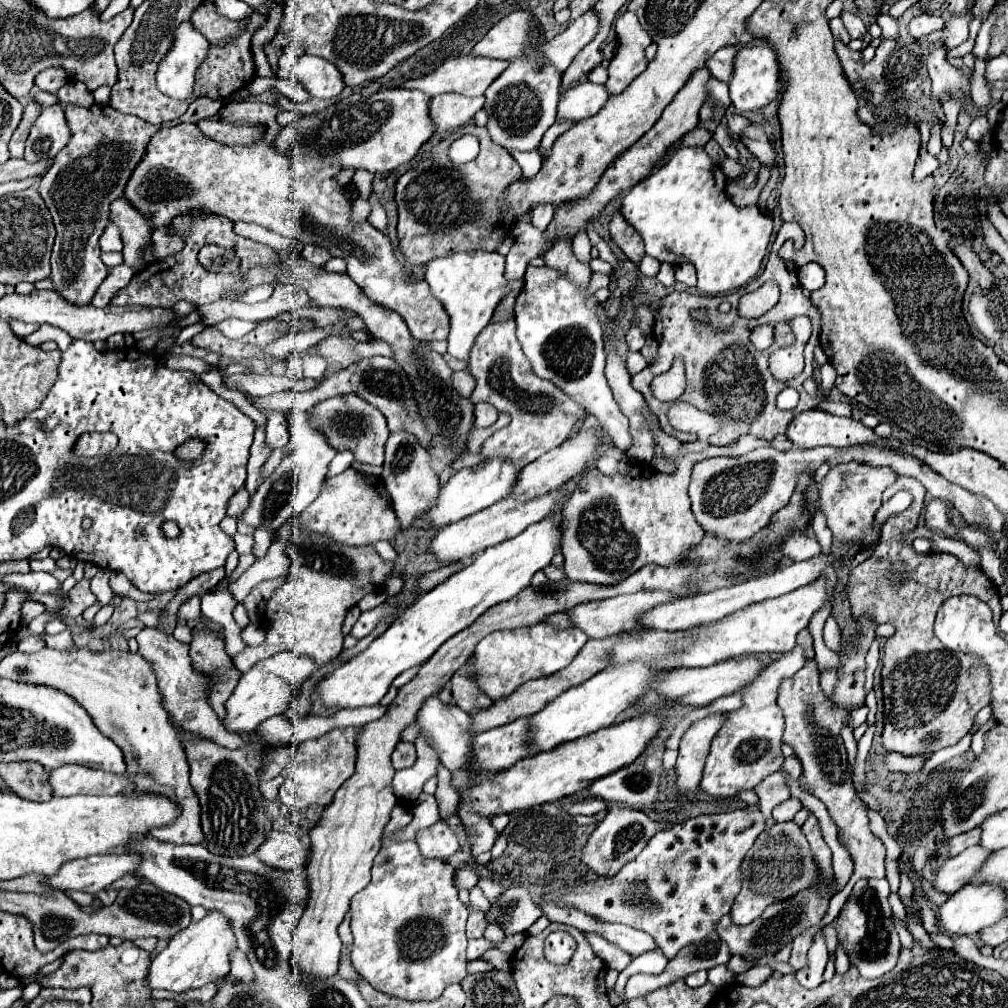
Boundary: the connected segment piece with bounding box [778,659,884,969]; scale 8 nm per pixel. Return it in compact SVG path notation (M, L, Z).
M806 659L804 667L792 675L790 679L784 679L780 683L780 709L786 715L786 731L784 731L784 743L792 745L796 755L802 761L806 783L810 785L810 793L816 795L824 805L828 807L832 819L836 821L840 829L842 845L848 849L848 853L854 859L854 873L846 886L833 895L830 899L828 911L821 922L804 933L800 933L794 939L790 965L794 969L802 969L806 963L806 953L816 937L816 933L829 925L840 913L854 884L863 877L884 877L884 843L870 831L866 805L858 799L854 787L852 787L852 771L848 767L846 749L840 737L840 729L848 725L848 713L836 713L832 705L828 705L828 697L822 693L822 687L818 683L818 663L814 659Z

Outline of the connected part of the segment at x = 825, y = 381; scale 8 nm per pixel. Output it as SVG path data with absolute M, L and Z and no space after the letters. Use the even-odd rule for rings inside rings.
M824 363L820 367L820 389L828 393L834 387L834 379L836 379L836 369L830 363Z

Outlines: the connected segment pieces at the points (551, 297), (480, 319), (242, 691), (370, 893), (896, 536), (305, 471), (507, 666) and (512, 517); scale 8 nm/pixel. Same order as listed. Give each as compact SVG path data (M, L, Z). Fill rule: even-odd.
M528 267L524 277L524 291L516 297L514 317L516 317L516 335L522 345L524 355L528 357L532 371L552 381L558 389L562 389L570 399L574 399L580 407L584 407L590 415L594 415L600 423L600 429L614 441L614 445L622 451L628 451L632 445L632 437L628 433L628 419L620 411L618 403L612 397L612 389L606 383L604 375L604 341L602 329L596 321L596 299L594 293L600 287L610 285L610 275L594 273L592 275L592 293L584 297L568 281L568 277L560 277L554 269L548 267Z
M466 251L448 257L436 257L426 265L426 283L450 315L448 353L456 359L468 361L468 351L476 335L488 325L496 305L516 287L504 277L504 255L492 251Z
M278 653L276 657L268 657L260 663L256 663L248 673L244 673L232 691L230 699L226 701L226 717L224 727L228 733L234 735L248 735L252 733L262 721L280 715L284 707L288 707L288 701L292 699L292 693L306 681L306 677L318 669L318 665L310 657L300 657L294 653Z
M398 803L392 809L392 819L384 831L384 845L376 855L372 867L372 881L366 885L364 891L360 891L352 899L352 907L350 907L352 913L350 927L354 935L352 965L374 989L386 995L400 997L406 1001L420 1001L420 999L432 1001L442 995L444 987L452 983L460 983L466 977L468 939L464 935L464 927L466 927L468 909L458 899L458 889L452 885L452 875L454 875L452 865L438 859L422 857L416 841L398 843L390 839L394 831L406 827L410 821L412 821L412 811Z
M898 477L898 481L884 491L884 501L898 491L910 491L914 497L912 505L906 511L886 519L882 525L880 545L864 563L850 571L846 595L854 617L868 613L878 625L896 625L896 635L884 643L884 747L902 755L930 755L948 745L956 745L970 731L976 713L990 705L988 673L986 669L978 669L978 663L954 661L954 655L922 655L944 651L944 645L940 645L940 639L934 635L936 611L948 597L968 593L982 599L986 605L992 605L993 623L997 631L1002 607L998 587L984 575L982 569L964 567L950 553L916 553L912 545L904 543L904 535L916 529L918 515L924 507L926 489L916 479ZM892 569L908 573L908 581L892 583L888 579Z
M286 411L286 427L290 433L288 443L284 445L284 459L276 467L276 471L260 485L254 493L248 511L244 513L244 521L252 527L272 529L276 531L294 515L300 515L320 493L320 485L326 477L328 465L336 455L336 449L330 447L324 433L310 425L310 415L306 411Z
M548 623L494 631L476 645L472 655L478 685L484 689L484 693L488 693L492 701L498 701L508 693L514 693L522 683L530 679L552 675L564 669L578 655L586 641L588 637L582 633L582 629L556 629Z
M556 489L544 497L538 497L526 503L520 503L516 499L502 499L496 505L490 505L488 509L482 509L480 513L466 517L464 521L456 521L452 525L446 525L444 529L438 529L430 543L430 553L442 563L454 563L464 557L472 557L474 553L480 553L492 545L498 545L506 539L516 537L528 525L542 521L550 513L550 507L560 503L560 497L562 497L562 489Z

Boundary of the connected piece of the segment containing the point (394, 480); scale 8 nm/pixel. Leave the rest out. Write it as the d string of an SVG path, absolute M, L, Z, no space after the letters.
M404 429L390 433L386 441L386 461L384 461L382 479L388 495L394 501L394 511L402 527L410 527L416 521L416 517L422 513L422 509L428 509L428 505L436 501L436 495L440 491L438 475L430 467L428 451L418 443L418 439L412 433Z

